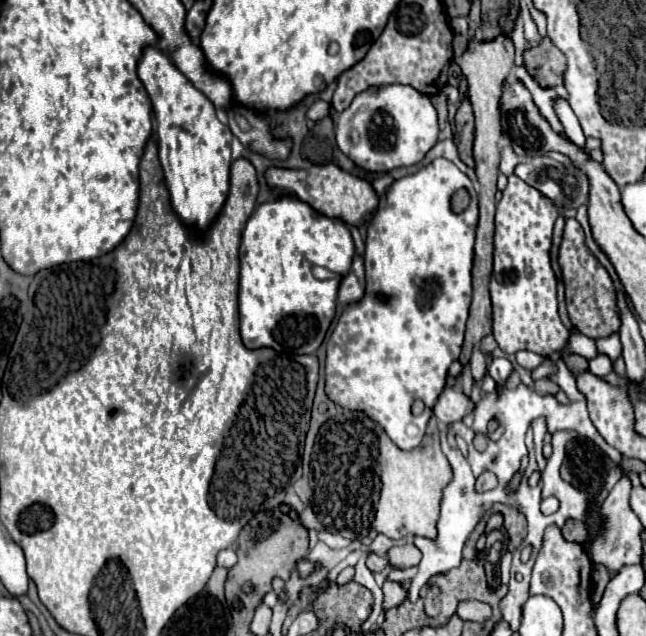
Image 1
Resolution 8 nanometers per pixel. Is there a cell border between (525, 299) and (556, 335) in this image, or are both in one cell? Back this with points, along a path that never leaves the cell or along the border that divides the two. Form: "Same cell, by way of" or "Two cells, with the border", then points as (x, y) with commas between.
Same cell, by way of (531, 302), (534, 314)

